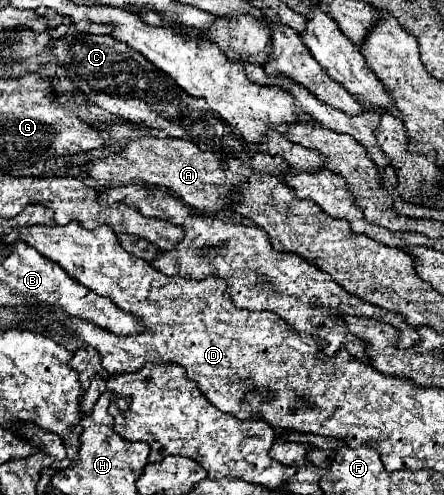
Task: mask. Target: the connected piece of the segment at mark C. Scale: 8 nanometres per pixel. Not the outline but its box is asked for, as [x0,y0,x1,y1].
[51,31,325,171]

